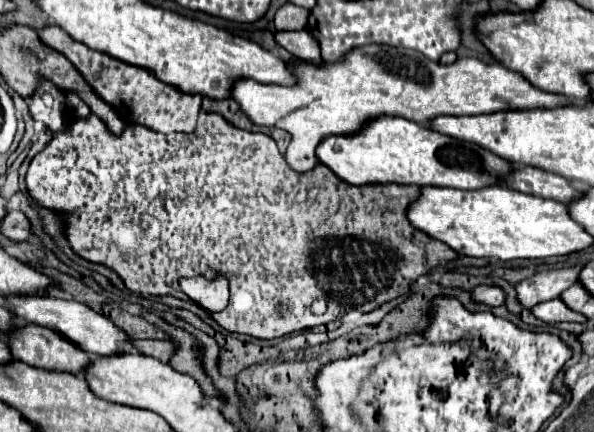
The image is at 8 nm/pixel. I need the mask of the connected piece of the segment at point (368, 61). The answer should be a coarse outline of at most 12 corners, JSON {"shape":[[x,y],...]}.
{"shape":[[368,44],[298,86],[238,80],[252,122],[318,166],[362,122],[570,106],[502,64]]}

